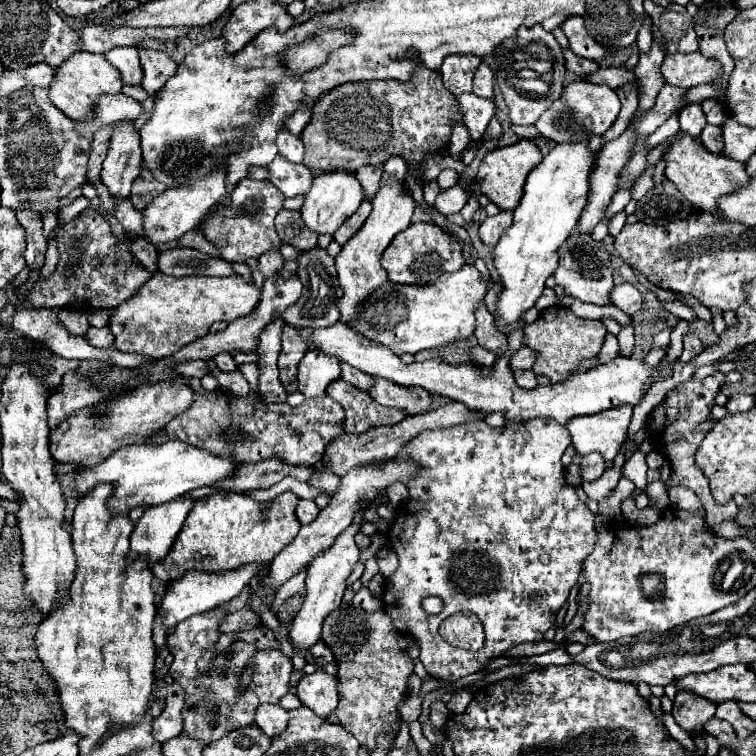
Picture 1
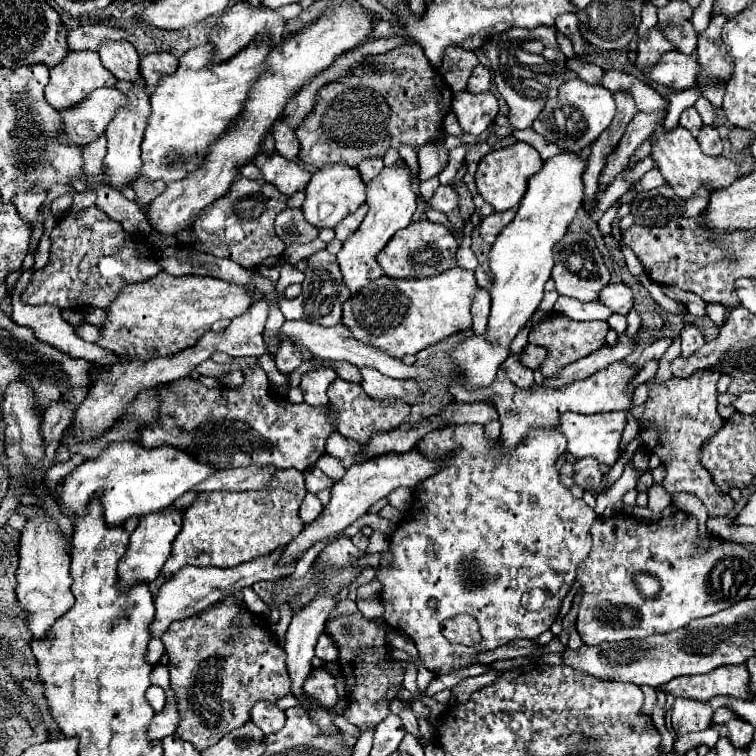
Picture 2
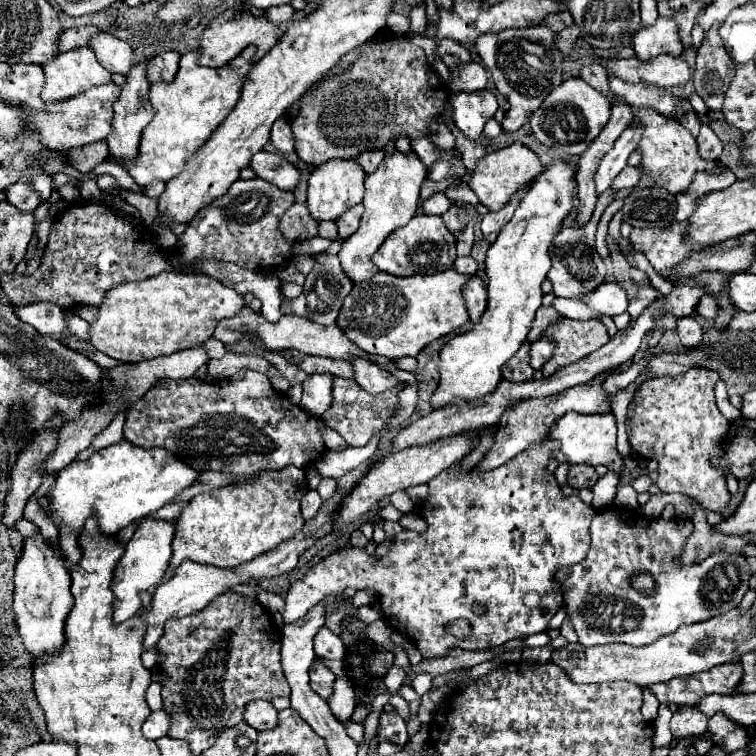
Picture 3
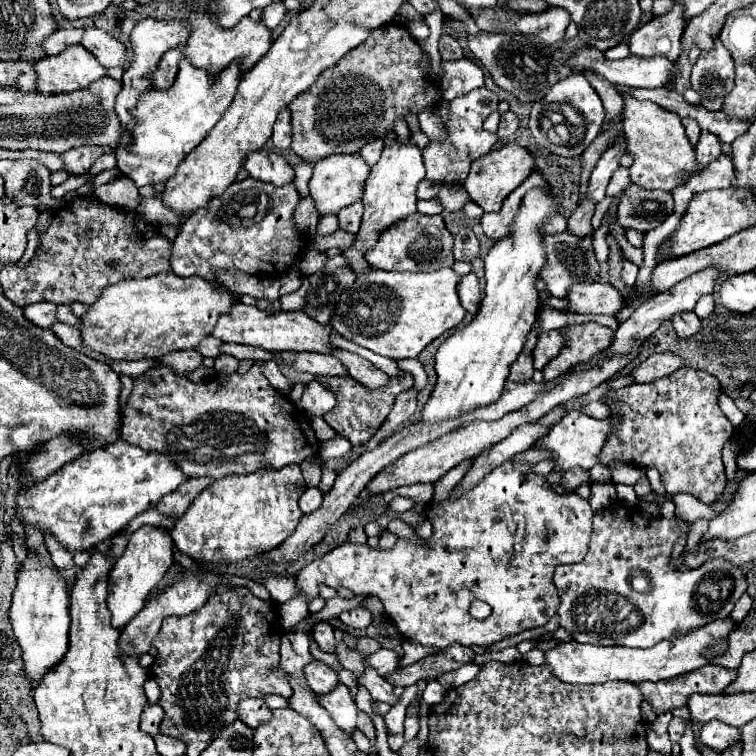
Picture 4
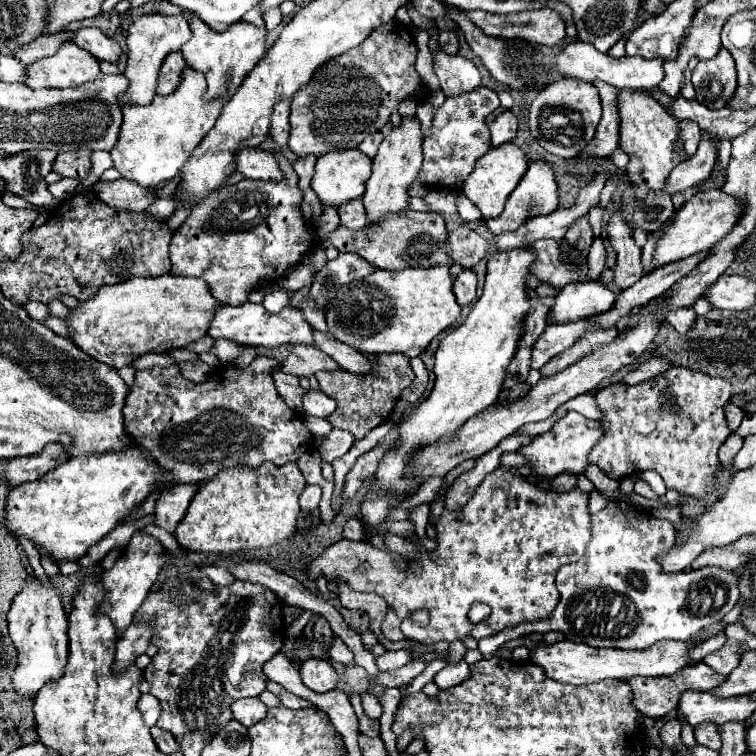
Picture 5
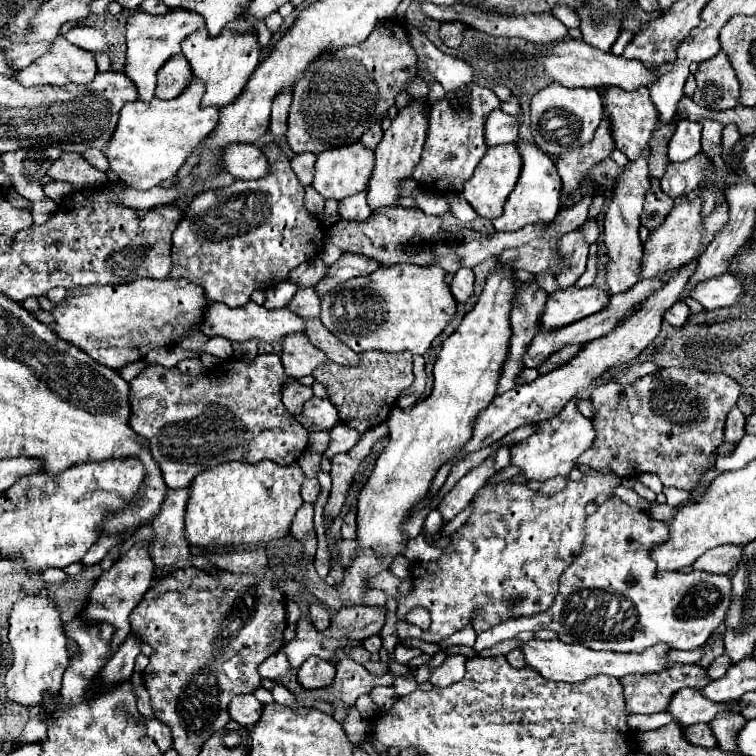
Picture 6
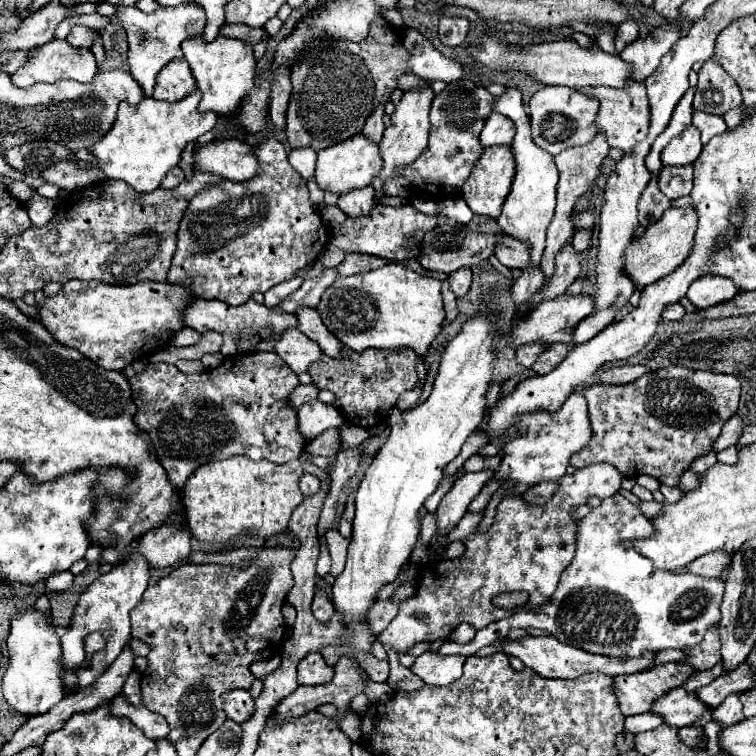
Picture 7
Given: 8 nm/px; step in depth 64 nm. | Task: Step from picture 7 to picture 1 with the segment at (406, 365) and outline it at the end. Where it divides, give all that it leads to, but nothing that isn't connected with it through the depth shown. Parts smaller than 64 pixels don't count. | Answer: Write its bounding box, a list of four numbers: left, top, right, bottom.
[326,380,406,434]

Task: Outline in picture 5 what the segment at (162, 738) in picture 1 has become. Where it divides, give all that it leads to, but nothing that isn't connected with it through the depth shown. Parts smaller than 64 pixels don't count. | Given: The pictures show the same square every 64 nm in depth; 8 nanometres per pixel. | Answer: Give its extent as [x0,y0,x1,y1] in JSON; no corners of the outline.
[138,694,160,726]

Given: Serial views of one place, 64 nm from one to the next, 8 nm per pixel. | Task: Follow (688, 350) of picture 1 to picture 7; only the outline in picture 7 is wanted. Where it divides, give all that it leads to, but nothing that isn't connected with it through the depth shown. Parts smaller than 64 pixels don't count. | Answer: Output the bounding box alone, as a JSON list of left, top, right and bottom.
[662,304,686,320]

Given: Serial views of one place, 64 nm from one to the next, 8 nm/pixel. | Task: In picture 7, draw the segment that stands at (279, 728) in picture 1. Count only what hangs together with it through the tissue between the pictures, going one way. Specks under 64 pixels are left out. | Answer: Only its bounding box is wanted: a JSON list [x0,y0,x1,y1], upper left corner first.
[224,690,254,724]

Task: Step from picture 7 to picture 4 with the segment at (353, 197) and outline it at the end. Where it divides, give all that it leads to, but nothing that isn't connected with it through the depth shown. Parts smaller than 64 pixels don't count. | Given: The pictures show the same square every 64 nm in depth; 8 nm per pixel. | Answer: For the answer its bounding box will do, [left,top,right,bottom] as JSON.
[338,202,362,232]

